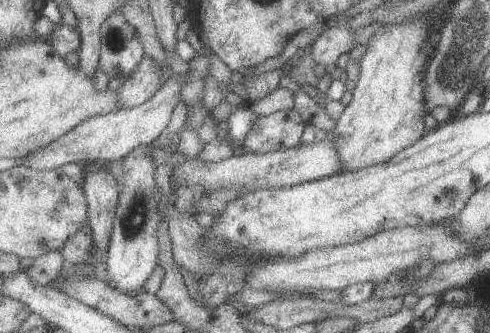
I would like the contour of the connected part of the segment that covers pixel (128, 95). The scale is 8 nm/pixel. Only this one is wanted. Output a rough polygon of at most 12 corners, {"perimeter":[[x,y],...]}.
{"perimeter":[[145,56],[120,88],[120,105],[146,103],[162,87],[162,67]]}

